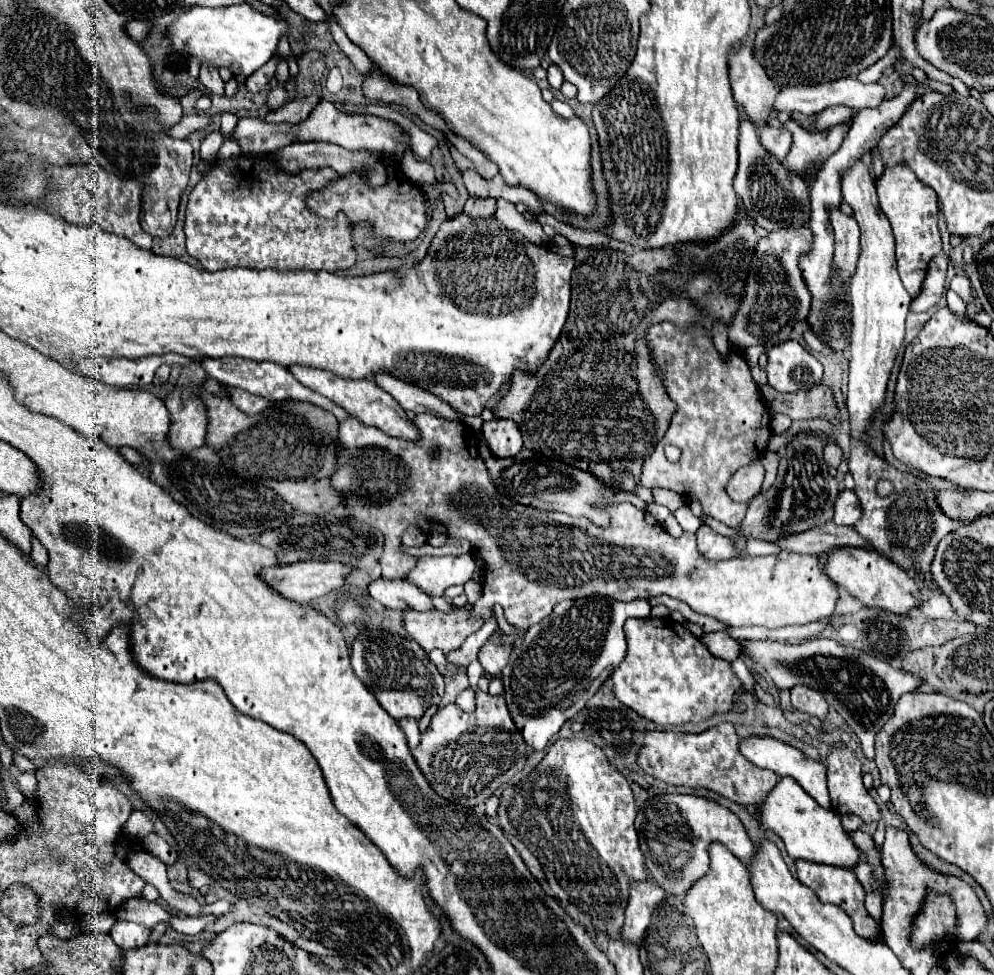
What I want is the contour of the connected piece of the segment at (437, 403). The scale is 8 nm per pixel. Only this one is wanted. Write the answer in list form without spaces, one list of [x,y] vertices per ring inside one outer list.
[[[387,371],[375,373],[375,383],[381,389],[385,389],[389,395],[393,395],[405,411],[431,413],[431,415],[437,415],[437,417],[443,417],[443,419],[457,419],[451,405],[447,405],[445,401],[441,401],[433,393],[427,393],[425,389],[419,389],[417,385],[399,381],[397,377],[389,377]]]

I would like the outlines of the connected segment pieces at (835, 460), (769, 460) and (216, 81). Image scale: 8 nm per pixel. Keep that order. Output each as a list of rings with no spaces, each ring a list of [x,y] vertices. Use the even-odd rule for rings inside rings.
[[[829,443],[827,447],[825,447],[825,459],[827,459],[827,463],[831,465],[831,467],[839,467],[839,463],[841,463],[841,447],[837,445],[837,443]]]
[[[767,451],[767,453],[763,455],[761,463],[763,463],[763,467],[765,467],[765,481],[763,481],[763,487],[761,487],[761,493],[763,493],[763,491],[767,491],[767,489],[775,483],[775,475],[777,475],[779,457],[777,457],[777,453]]]
[[[201,67],[199,83],[205,87],[207,93],[211,93],[211,95],[223,95],[223,85],[225,83],[221,81],[217,67]]]

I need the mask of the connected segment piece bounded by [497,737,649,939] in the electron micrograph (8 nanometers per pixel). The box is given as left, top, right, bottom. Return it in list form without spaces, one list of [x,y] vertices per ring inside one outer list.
[[[557,739],[543,761],[517,785],[509,785],[501,795],[499,825],[505,833],[523,841],[529,851],[539,859],[543,873],[563,909],[577,921],[589,935],[605,933],[609,939],[621,935],[623,917],[627,909],[627,895],[633,881],[649,877],[639,849],[635,831],[635,797],[627,779],[611,767],[605,753],[583,739]]]

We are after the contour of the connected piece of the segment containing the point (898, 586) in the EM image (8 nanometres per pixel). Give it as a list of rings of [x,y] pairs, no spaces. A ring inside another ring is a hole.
[[[837,547],[835,551],[827,551],[821,555],[823,559],[823,571],[827,577],[847,589],[849,595],[859,599],[867,607],[881,607],[895,615],[905,615],[909,609],[917,607],[921,603],[921,591],[903,569],[899,569],[895,563],[891,563],[887,557],[879,555],[873,549],[865,547]]]

